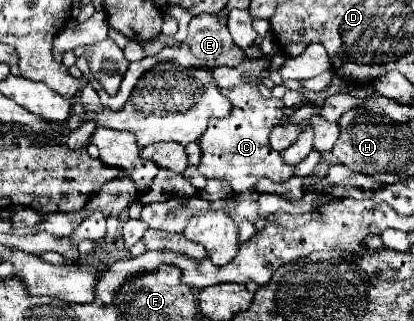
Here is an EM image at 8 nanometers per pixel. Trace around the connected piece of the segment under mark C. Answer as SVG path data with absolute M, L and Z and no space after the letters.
M244 59L238 67L214 67L212 75L218 83L218 89L232 105L231 113L223 119L210 119L206 133L200 137L202 161L200 173L206 179L222 179L230 185L234 197L239 198L239 204L234 210L233 220L240 223L247 220L255 223L258 220L258 198L256 191L258 179L266 177L272 181L286 181L294 175L292 167L286 165L278 151L270 147L270 131L276 121L284 118L282 109L285 107L280 99L267 98L258 91L260 73L268 71L268 59Z

